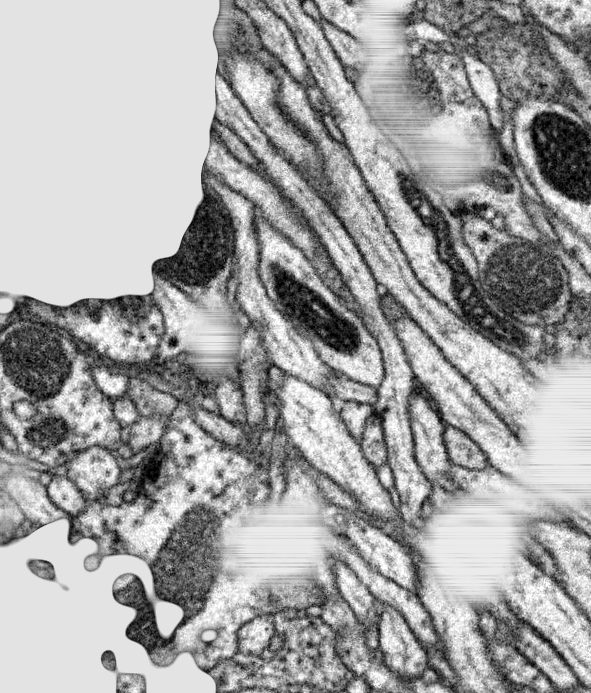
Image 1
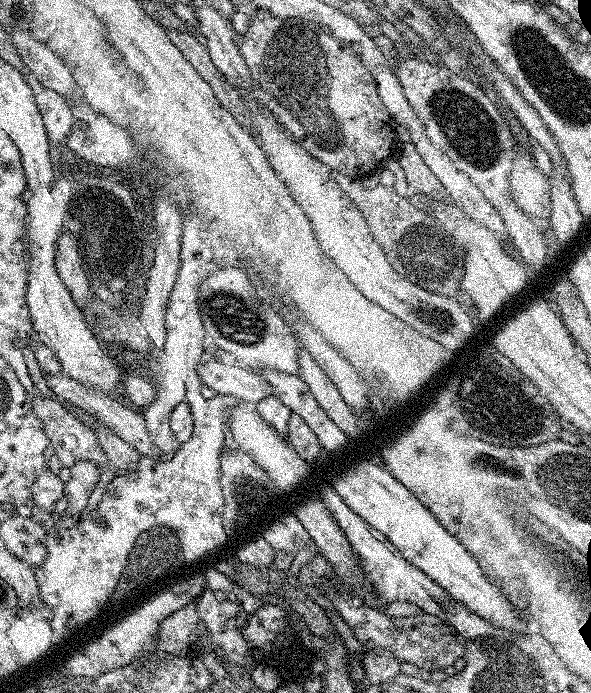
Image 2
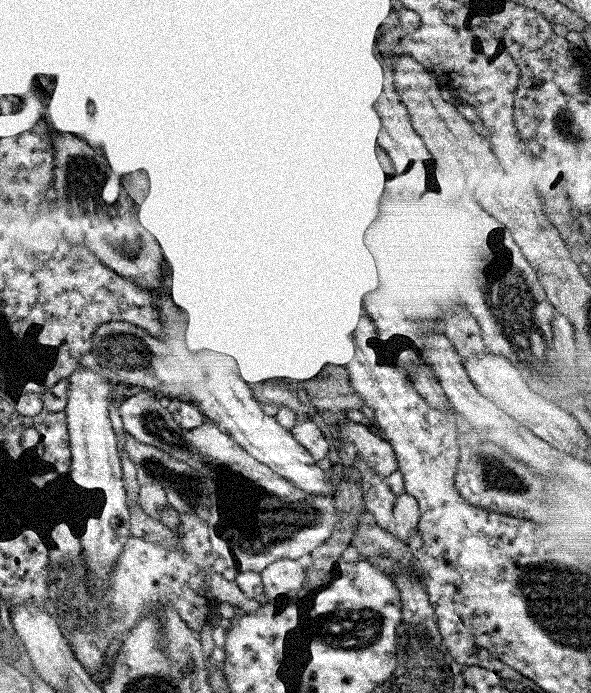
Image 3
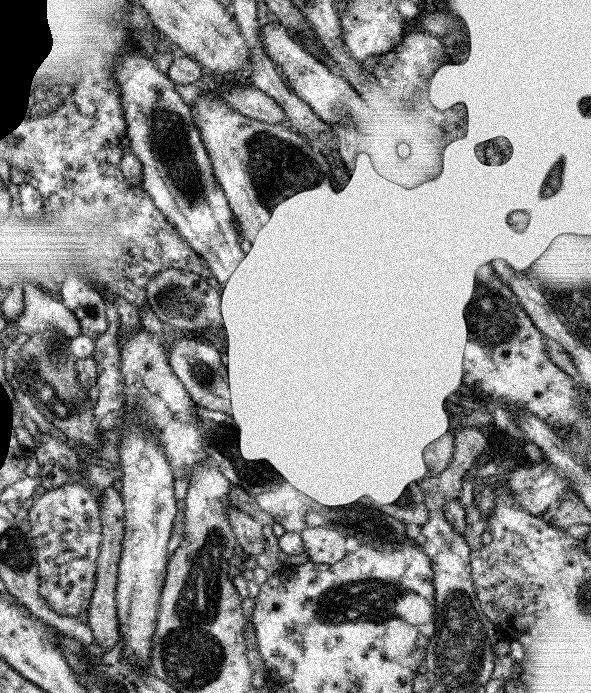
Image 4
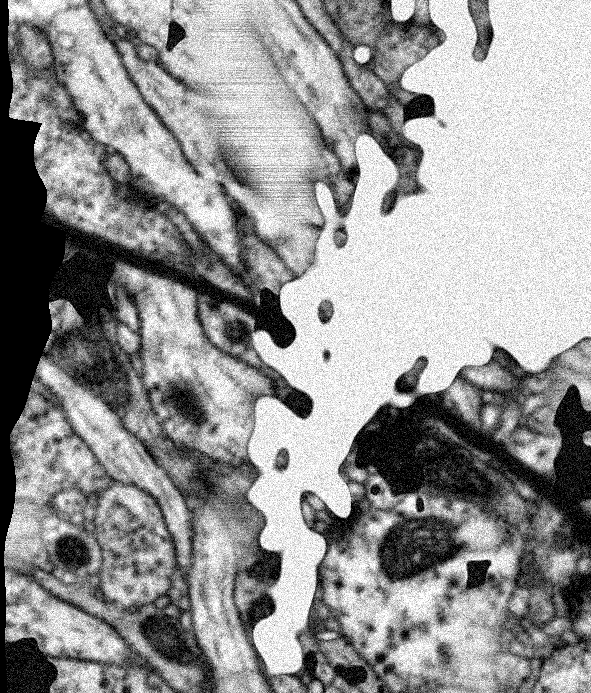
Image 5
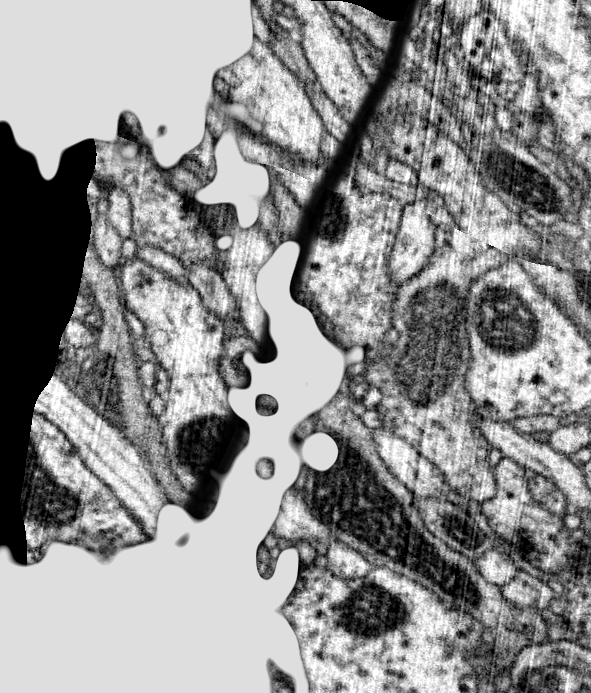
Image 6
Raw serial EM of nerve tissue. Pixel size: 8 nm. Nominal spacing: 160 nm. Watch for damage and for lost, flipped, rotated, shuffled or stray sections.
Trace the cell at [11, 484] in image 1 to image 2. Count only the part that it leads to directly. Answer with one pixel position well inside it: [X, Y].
[22, 578]

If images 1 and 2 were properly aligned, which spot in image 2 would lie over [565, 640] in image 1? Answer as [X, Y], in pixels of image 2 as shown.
[476, 598]

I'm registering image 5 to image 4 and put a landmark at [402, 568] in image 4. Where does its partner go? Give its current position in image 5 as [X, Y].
[471, 499]

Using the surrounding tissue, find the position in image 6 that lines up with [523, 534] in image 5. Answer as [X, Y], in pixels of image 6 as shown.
[484, 626]

